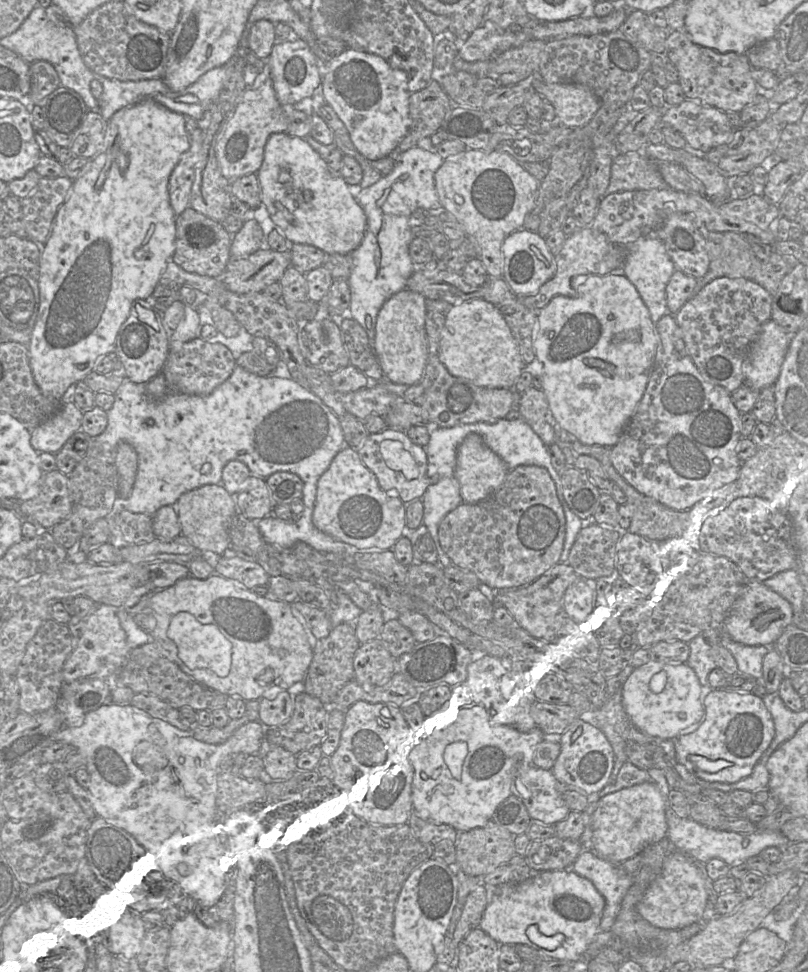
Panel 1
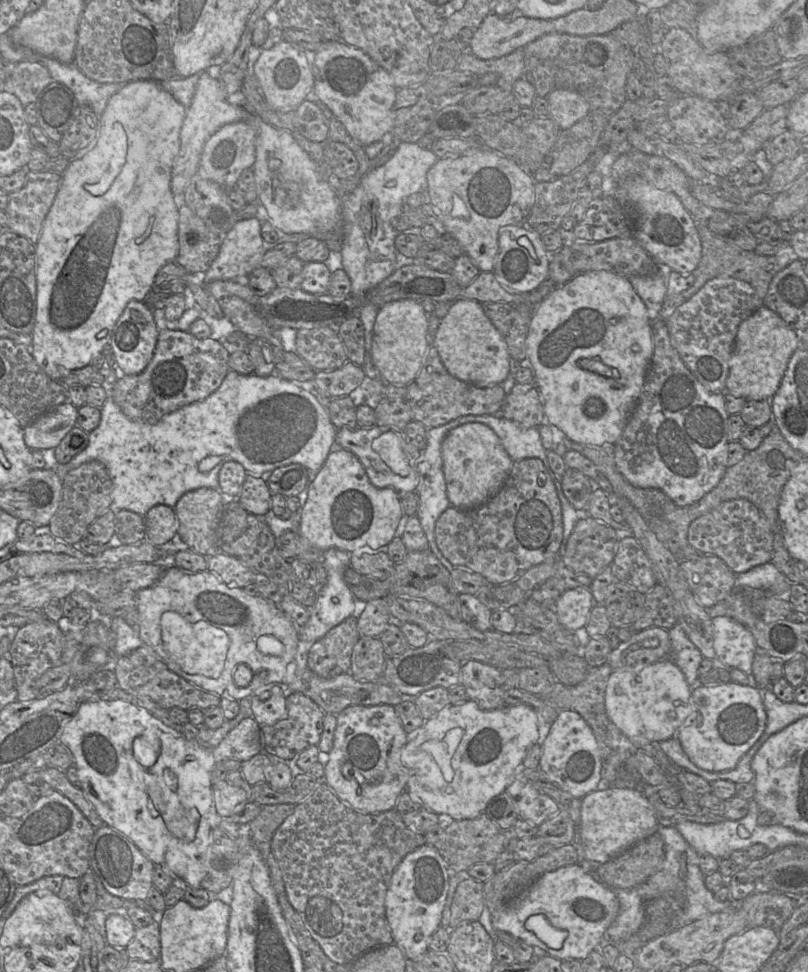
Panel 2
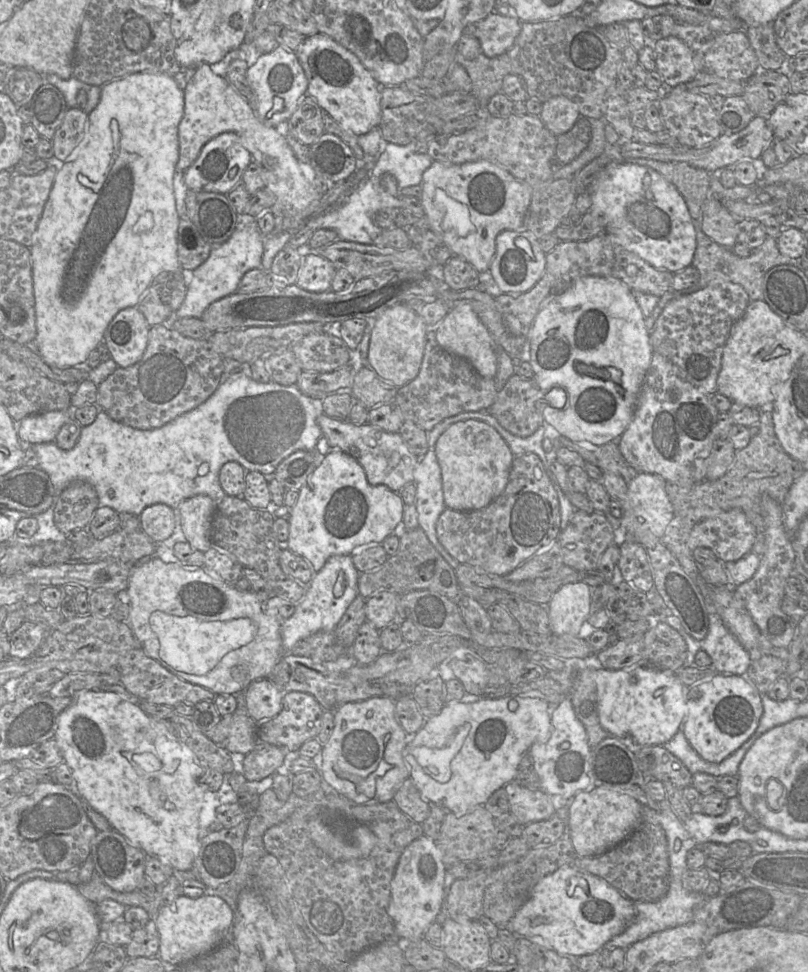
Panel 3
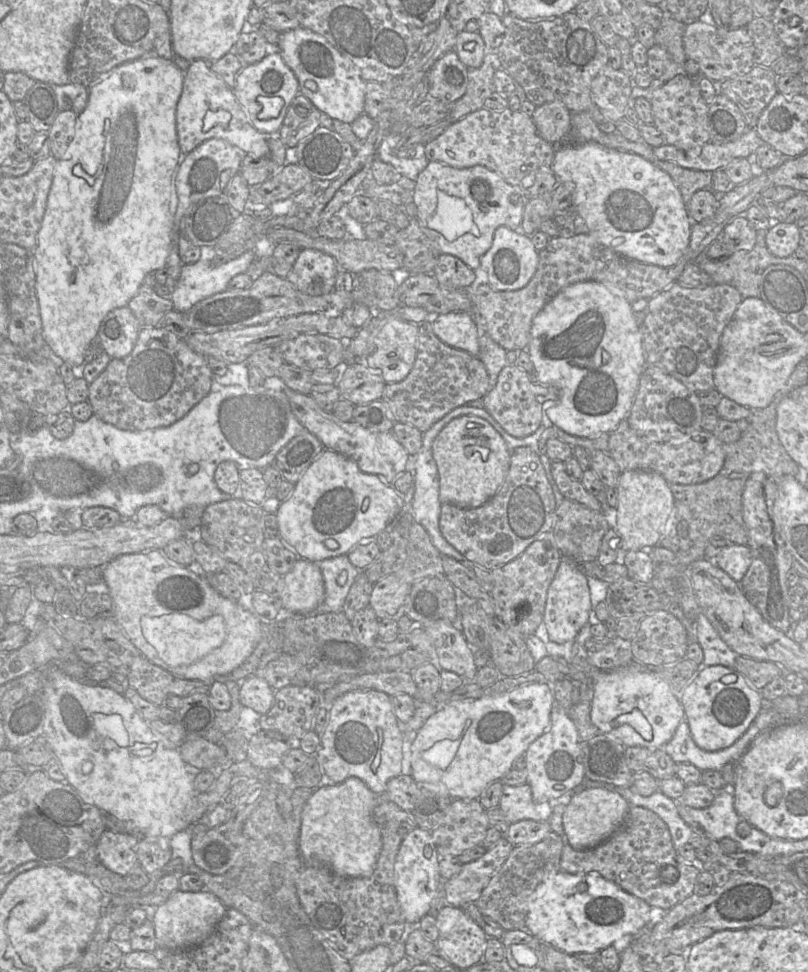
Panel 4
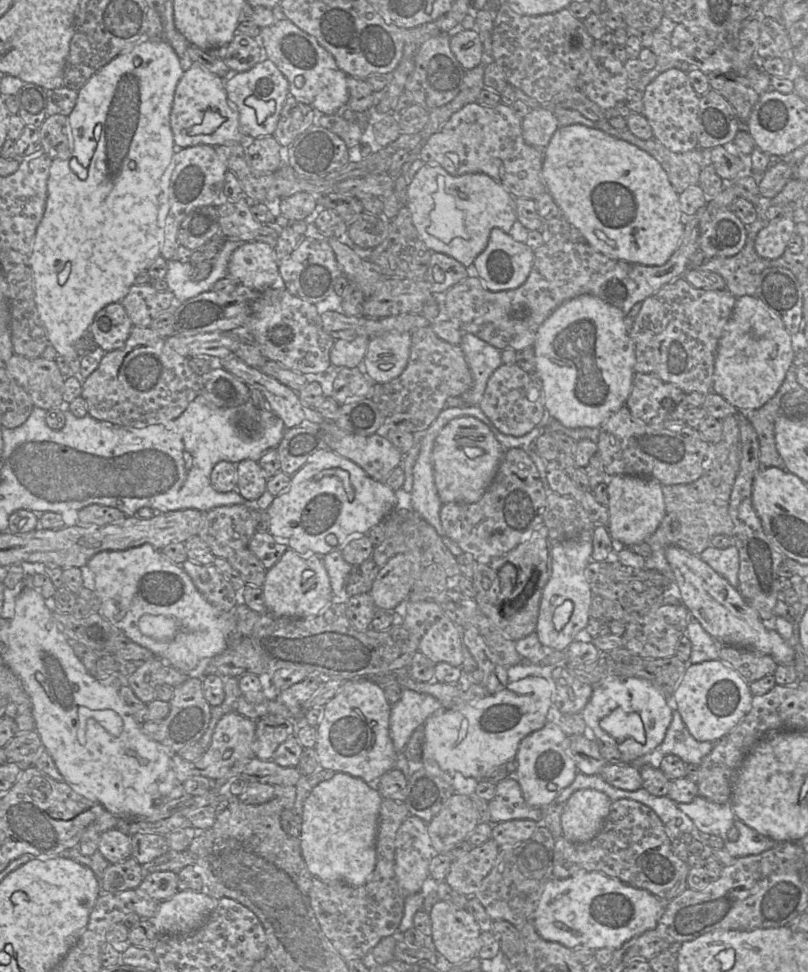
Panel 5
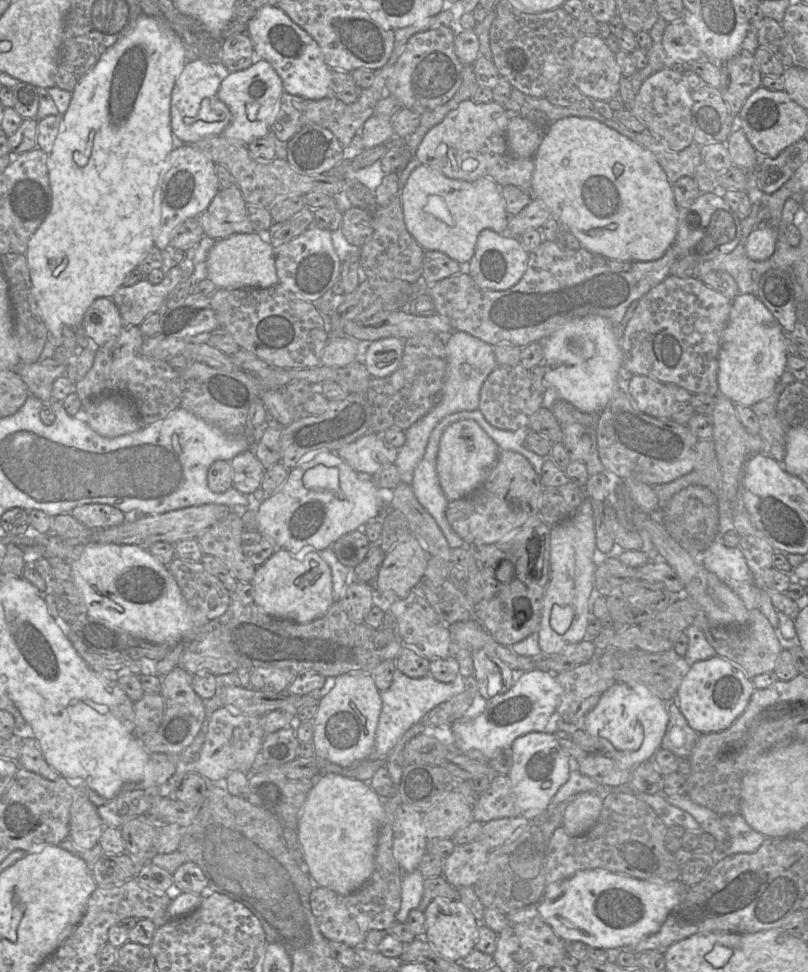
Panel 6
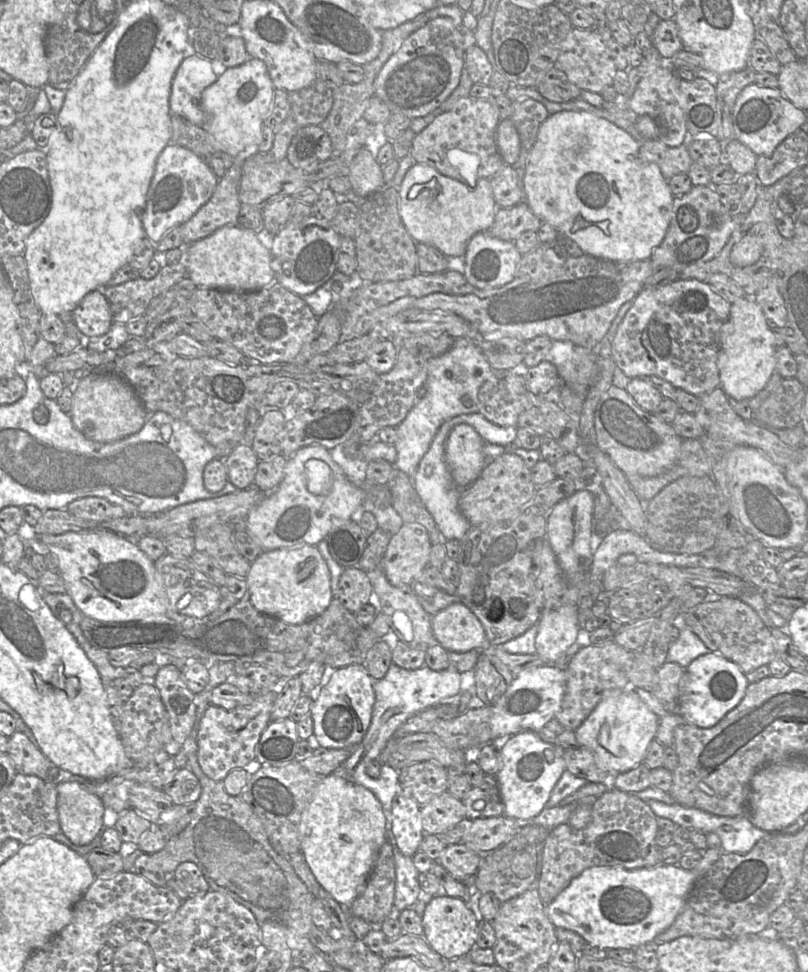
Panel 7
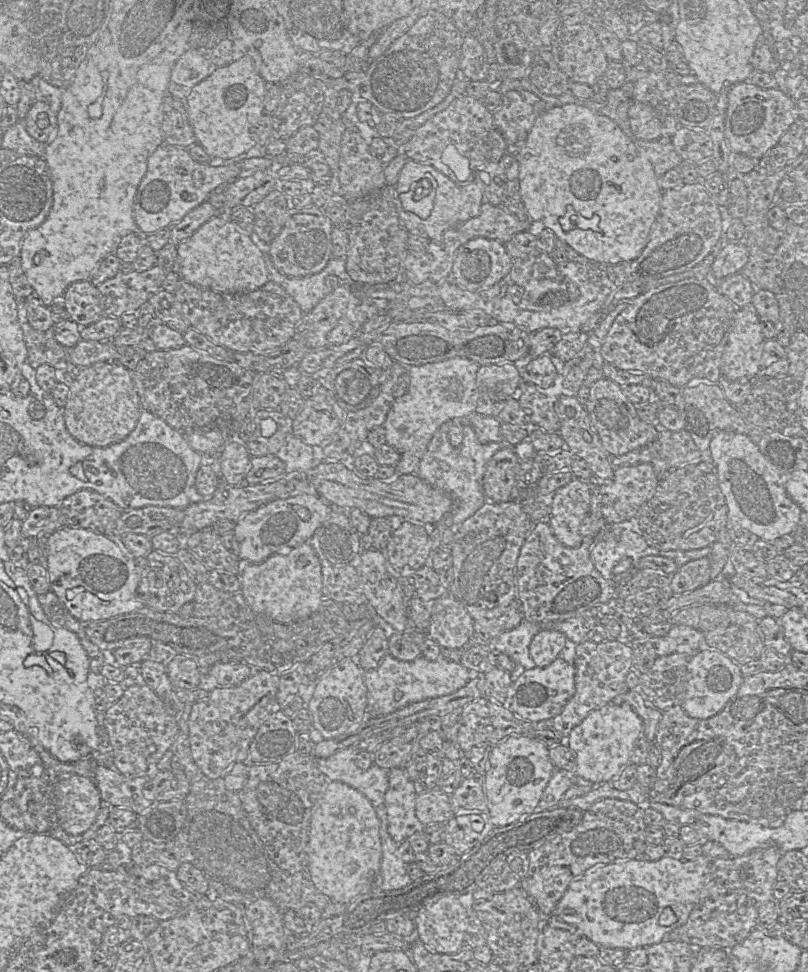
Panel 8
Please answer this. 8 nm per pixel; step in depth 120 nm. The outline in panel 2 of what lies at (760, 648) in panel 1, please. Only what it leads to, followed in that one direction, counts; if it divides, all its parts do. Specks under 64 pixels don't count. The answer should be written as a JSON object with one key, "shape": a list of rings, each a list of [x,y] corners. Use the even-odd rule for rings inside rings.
{"shape":[[[729,616],[712,618],[714,650],[720,664],[728,668],[737,668],[747,675],[752,674],[752,662],[758,647],[750,630]]]}

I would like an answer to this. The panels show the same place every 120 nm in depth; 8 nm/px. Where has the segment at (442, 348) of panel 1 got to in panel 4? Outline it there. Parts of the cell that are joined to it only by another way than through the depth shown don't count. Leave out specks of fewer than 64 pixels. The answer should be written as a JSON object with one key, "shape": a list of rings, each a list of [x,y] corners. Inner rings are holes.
{"shape":[[[470,313],[440,314],[431,326],[436,337],[447,346],[463,350],[473,357],[478,357],[478,331]]]}

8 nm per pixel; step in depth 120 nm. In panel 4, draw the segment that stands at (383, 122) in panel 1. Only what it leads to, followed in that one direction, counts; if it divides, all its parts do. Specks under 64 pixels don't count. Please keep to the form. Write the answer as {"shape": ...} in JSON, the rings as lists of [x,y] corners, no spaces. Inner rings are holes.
{"shape":[[[299,26],[280,33],[278,49],[298,80],[299,93],[321,113],[348,124],[364,113],[366,81],[362,79],[359,68],[322,35]],[[307,80],[314,81],[317,89],[306,88]]]}

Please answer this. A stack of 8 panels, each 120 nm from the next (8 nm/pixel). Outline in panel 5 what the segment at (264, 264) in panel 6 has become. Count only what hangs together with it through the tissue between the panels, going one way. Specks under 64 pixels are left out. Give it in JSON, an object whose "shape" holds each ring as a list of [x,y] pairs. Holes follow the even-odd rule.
{"shape":[[[260,241],[244,242],[232,253],[227,276],[238,285],[264,290],[280,284],[278,262],[271,245]]]}

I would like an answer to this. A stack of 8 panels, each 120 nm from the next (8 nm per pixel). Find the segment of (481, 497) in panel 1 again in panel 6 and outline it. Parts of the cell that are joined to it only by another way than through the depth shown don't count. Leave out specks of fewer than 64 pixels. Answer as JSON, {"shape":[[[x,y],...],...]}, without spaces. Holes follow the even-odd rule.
{"shape":[[[460,420],[447,426],[439,442],[436,471],[448,502],[471,495],[489,476],[500,449],[473,420]]]}

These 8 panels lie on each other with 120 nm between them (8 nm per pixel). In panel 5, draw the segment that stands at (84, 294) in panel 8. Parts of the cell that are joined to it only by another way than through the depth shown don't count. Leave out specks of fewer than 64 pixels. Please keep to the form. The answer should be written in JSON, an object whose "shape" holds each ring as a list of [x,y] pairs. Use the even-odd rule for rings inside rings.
{"shape":[[[120,302],[110,303],[98,311],[88,331],[105,352],[122,348],[131,332],[131,322]]]}

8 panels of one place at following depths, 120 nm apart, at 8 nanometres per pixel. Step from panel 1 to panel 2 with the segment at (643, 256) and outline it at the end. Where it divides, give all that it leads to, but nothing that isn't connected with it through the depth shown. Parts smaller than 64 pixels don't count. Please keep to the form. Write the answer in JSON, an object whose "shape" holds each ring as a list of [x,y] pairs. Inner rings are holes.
{"shape":[[[659,266],[654,275],[629,276],[628,279],[644,302],[650,321],[659,318],[659,312],[667,295],[667,270]]]}

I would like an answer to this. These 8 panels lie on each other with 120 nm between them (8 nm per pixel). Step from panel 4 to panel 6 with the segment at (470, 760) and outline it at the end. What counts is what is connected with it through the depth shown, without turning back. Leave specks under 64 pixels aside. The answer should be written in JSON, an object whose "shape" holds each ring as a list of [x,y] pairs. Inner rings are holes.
{"shape":[[[540,669],[525,671],[521,677],[503,694],[491,698],[484,711],[474,719],[460,719],[451,724],[455,746],[463,753],[477,749],[491,759],[498,749],[511,748],[513,741],[529,732],[543,732],[550,716],[556,711],[561,695],[561,686],[553,673]]]}

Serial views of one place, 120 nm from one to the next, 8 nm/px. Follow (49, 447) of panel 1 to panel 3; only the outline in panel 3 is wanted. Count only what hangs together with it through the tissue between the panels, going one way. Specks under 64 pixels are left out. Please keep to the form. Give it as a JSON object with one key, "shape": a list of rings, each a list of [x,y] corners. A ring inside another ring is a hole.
{"shape":[[[72,409],[33,414],[18,426],[18,438],[30,445],[55,441],[61,427],[72,417]]]}

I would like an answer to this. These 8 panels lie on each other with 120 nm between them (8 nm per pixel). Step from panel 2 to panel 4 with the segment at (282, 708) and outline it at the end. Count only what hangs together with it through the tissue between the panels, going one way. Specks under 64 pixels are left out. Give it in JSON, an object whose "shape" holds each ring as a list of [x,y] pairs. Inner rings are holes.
{"shape":[[[251,675],[240,684],[240,701],[243,706],[263,715],[273,704],[274,692],[265,679]]]}

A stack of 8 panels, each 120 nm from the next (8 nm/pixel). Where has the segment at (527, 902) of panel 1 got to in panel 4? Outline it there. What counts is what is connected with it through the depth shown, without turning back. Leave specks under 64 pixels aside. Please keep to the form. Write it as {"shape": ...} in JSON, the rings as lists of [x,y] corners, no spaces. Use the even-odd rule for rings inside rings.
{"shape":[[[557,871],[555,873],[550,873],[549,875],[547,875],[531,895],[529,899],[528,914],[526,917],[526,928],[534,937],[539,939],[543,943],[549,944],[567,954],[577,955],[579,953],[600,953],[607,947],[613,946],[615,942],[621,940],[626,935],[638,935],[642,931],[642,929],[649,923],[650,911],[651,906],[646,901],[626,892],[616,883],[605,879],[597,872],[593,871],[588,873],[581,872],[577,874],[570,874],[563,871]],[[580,882],[585,882],[587,884],[587,889],[583,893],[578,892],[577,886]]]}

